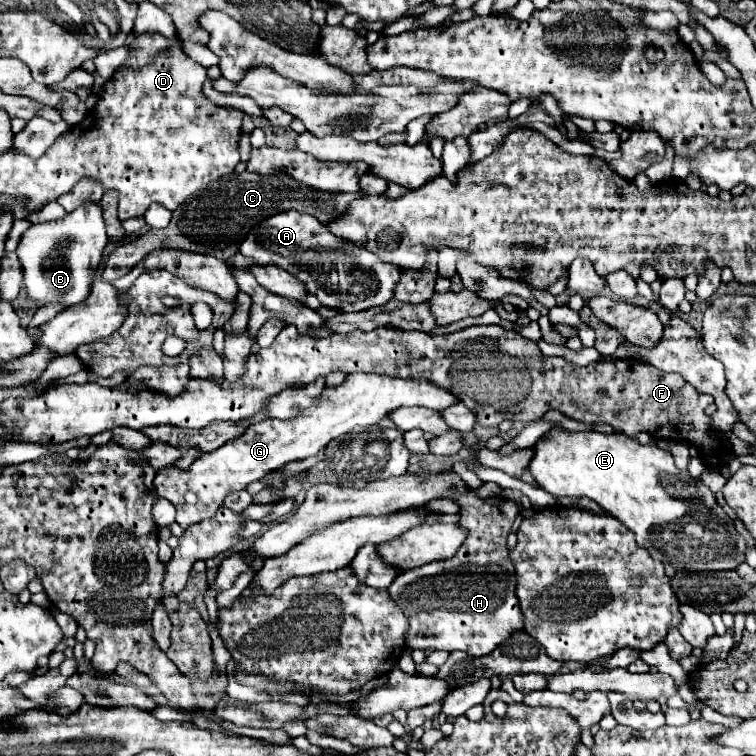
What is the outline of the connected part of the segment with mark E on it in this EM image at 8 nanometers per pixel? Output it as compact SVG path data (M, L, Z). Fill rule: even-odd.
M559 422L551 426L545 438L533 446L533 458L529 462L533 480L555 496L587 496L601 504L611 516L619 518L637 538L637 544L645 548L655 560L669 562L677 570L735 570L745 560L745 540L735 532L733 522L717 504L713 492L699 492L699 482L693 482L689 472L677 470L673 456L655 444L643 446L635 438L621 432L603 434L595 430L567 430Z

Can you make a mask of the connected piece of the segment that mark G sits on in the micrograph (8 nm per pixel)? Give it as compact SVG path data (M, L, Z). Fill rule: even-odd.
M349 374L345 382L337 388L325 388L321 402L315 408L309 408L303 416L295 420L263 420L249 426L239 438L229 440L225 446L201 454L187 470L163 468L155 474L153 486L155 492L169 500L177 508L177 524L189 528L205 518L213 518L217 508L223 506L223 500L231 492L245 490L247 484L261 480L269 472L281 468L291 460L301 460L317 456L327 448L327 444L357 426L367 428L377 424L387 412L399 406L425 406L431 410L443 410L455 404L457 398L427 380L403 380L381 374Z

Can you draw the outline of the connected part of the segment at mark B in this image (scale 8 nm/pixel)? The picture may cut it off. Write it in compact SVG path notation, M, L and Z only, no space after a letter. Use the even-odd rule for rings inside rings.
M85 200L75 212L63 220L33 224L17 246L17 254L25 272L25 290L37 302L37 306L63 302L75 306L89 296L91 276L99 266L101 252L107 244L105 220L99 202Z

